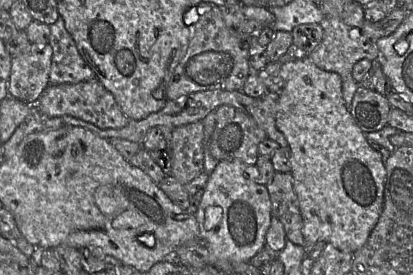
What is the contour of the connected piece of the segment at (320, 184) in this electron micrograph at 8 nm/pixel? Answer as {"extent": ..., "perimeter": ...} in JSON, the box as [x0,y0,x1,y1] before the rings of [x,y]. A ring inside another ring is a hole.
{"extent":[276,55,386,254],"perimeter":[[[289,55],[282,65],[283,86],[279,92],[276,126],[288,143],[290,173],[303,220],[305,246],[324,241],[353,254],[366,243],[381,214],[386,169],[382,155],[370,146],[345,105],[339,74],[320,69],[306,55]]]}

